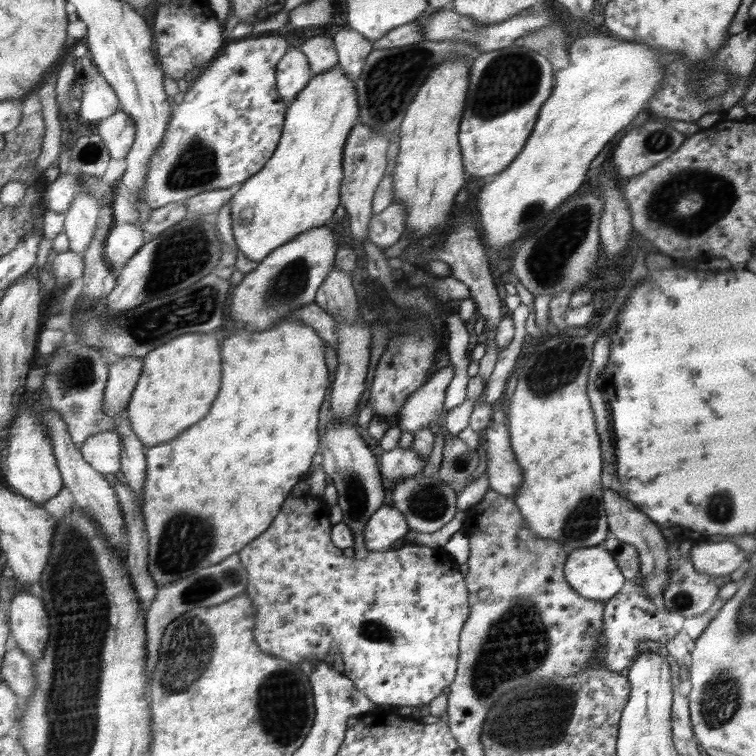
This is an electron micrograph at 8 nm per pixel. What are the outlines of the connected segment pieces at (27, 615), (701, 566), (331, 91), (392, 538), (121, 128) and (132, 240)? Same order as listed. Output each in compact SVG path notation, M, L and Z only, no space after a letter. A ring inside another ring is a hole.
M29 591L15 595L10 602L10 630L17 646L30 655L33 662L38 661L50 636L49 612L42 598Z
M730 540L693 544L690 552L696 572L714 577L732 574L748 558L748 552Z
M340 64L321 72L319 76L314 75L309 85L292 100L286 113L280 144L273 156L266 161L264 168L240 185L237 194L229 202L234 240L238 250L248 260L261 261L274 249L286 245L302 233L318 229L318 226L334 216L338 194L341 194L340 182L344 180L344 148L360 112L357 87L345 78Z
M392 505L376 509L363 532L367 550L385 552L386 549L392 548L392 544L408 532L407 520L404 520L404 517L403 512Z
M119 108L112 116L98 123L98 136L106 145L110 158L120 160L128 156L128 150L133 146L134 132L137 132L130 113Z
M138 224L114 225L104 243L104 256L109 268L109 274L118 277L124 265L144 246L146 235L144 229Z

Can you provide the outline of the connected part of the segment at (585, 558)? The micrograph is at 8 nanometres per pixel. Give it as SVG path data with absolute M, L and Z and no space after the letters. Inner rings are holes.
M604 545L571 552L564 572L571 587L591 601L608 601L623 588L626 577L618 570L613 554Z

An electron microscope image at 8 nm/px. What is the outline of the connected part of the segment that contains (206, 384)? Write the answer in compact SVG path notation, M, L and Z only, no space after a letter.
M212 332L181 334L144 358L146 374L137 382L125 412L140 442L150 447L174 440L208 414L220 388L220 346Z

